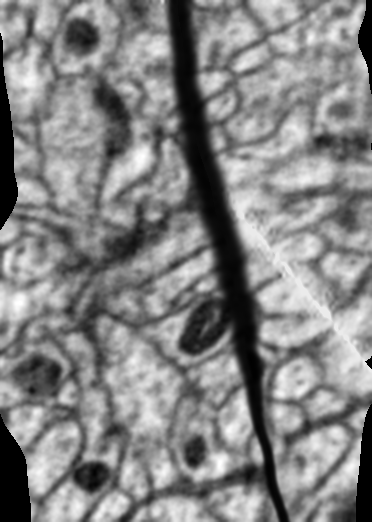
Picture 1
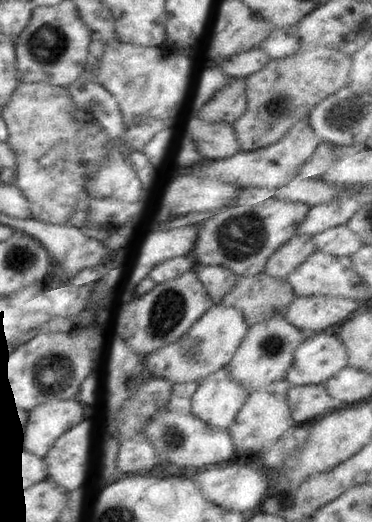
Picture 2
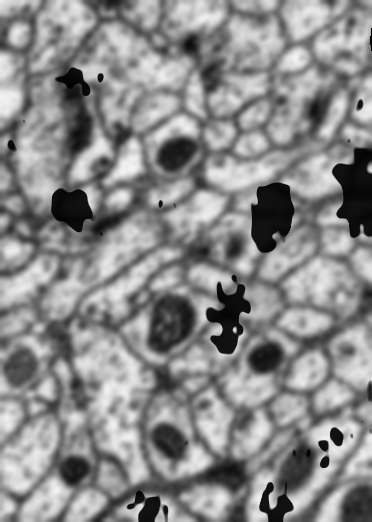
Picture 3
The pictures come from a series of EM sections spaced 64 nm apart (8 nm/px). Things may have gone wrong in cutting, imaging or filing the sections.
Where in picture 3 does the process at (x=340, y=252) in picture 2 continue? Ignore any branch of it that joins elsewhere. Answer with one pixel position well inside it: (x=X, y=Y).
(x=337, y=243)

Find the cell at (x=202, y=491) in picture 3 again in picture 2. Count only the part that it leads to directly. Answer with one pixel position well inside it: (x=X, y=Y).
(x=238, y=488)

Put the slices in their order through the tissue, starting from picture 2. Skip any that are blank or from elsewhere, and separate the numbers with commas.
2, 1, 3

